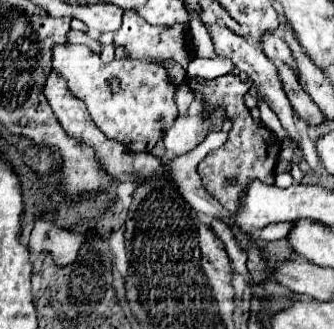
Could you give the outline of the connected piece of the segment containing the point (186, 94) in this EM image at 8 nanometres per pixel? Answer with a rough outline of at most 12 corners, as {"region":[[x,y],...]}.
{"region":[[186,79],[176,89],[176,105],[178,111],[184,111],[194,101],[194,93]]}

